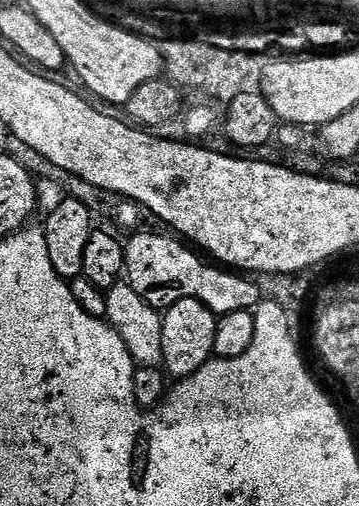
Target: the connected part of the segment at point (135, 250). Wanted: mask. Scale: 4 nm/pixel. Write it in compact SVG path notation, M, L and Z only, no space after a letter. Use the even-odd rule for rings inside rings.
M140 231L144 232L138 232L130 241L125 241L124 276L132 286L132 290L136 290L136 294L140 294L140 298L147 300L152 307L165 310L180 298L194 296L209 306L218 316L236 310L248 312L257 309L264 293L250 281L253 279L237 271L227 270L225 267L207 262L193 247L187 246L173 235L170 237L162 232Z

